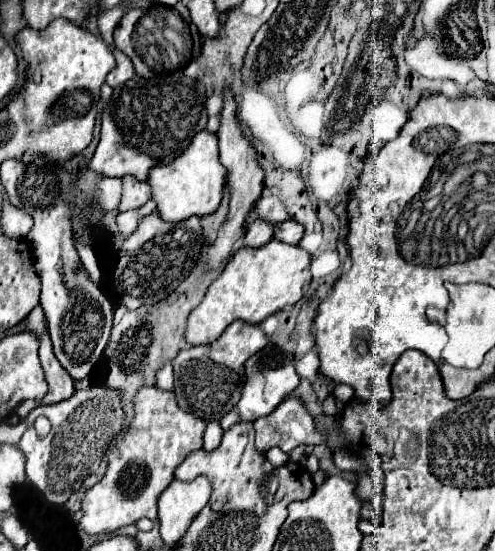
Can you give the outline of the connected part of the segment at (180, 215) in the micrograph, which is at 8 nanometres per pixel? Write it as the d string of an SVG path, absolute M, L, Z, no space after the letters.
M203 129L203 133L195 135L195 141L179 155L173 163L151 169L147 183L153 187L153 201L157 203L157 211L165 221L183 221L191 215L209 215L215 213L225 187L225 167L219 161L217 135Z

